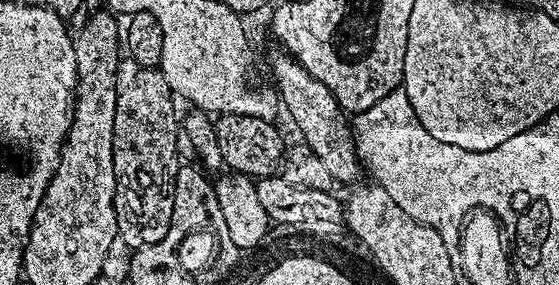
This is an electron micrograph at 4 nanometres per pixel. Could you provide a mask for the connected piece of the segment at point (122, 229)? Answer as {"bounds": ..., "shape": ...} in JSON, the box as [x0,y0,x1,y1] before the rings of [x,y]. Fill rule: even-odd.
{"bounds":[113,57,179,249],"shape":[[[125,57],[117,64],[117,100],[115,101],[115,133],[113,134],[113,168],[115,169],[115,221],[117,222],[117,237],[122,238],[129,248],[136,249],[155,245],[163,241],[173,226],[173,194],[176,193],[176,175],[179,166],[179,152],[177,149],[177,136],[179,134],[179,117],[173,111],[174,96],[171,94],[165,76],[156,67],[145,68],[137,64],[130,57]]]}

